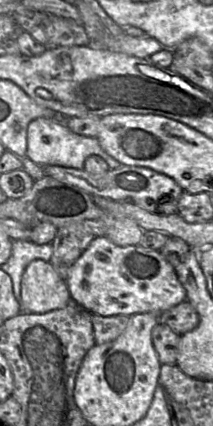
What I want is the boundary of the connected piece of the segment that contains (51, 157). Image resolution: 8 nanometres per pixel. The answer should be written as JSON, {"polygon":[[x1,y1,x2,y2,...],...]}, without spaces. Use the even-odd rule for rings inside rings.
{"polygon":[[39,117,32,120,27,128,26,156,34,163,44,167,47,165,83,169,85,161,91,155,102,157,110,169,118,169,122,164,107,154,97,137,78,135,69,130,65,123,58,123,50,118]]}

